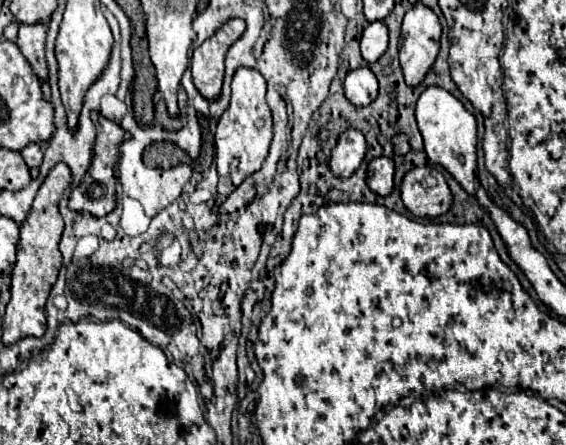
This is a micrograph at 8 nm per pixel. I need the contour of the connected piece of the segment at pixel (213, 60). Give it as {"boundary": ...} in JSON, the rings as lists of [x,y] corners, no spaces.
{"boundary":[[[230,19],[210,39],[194,49],[190,65],[192,79],[196,89],[208,101],[216,101],[220,97],[224,79],[224,57],[228,53],[228,47],[232,47],[232,43],[236,43],[236,39],[240,39],[244,31],[246,23],[242,19]]]}

